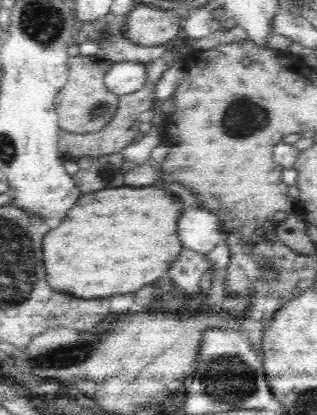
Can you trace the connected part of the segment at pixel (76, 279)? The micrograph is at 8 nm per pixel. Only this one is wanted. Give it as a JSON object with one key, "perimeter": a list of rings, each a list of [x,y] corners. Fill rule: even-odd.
{"perimeter":[[[161,184],[150,187],[124,185],[84,195],[72,207],[62,227],[52,229],[44,239],[42,251],[50,285],[56,291],[68,291],[82,299],[98,299],[132,293],[158,281],[158,277],[162,277],[179,259],[178,255],[183,249],[177,232],[185,209],[183,201]]]}

